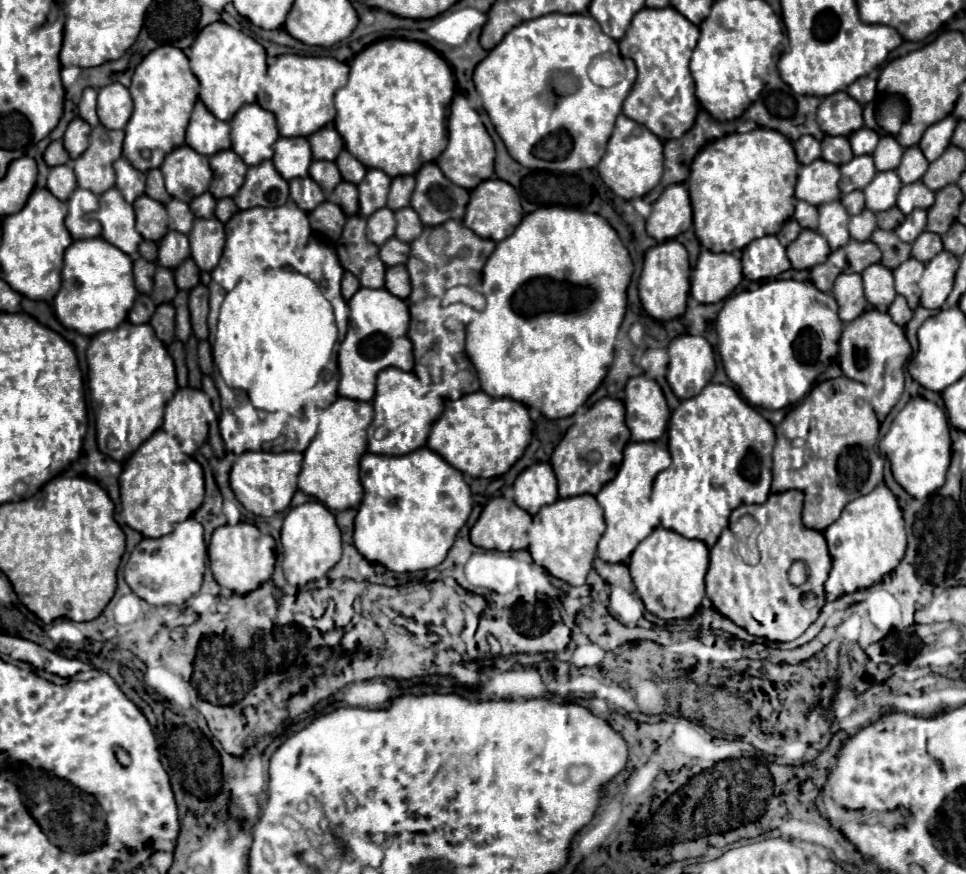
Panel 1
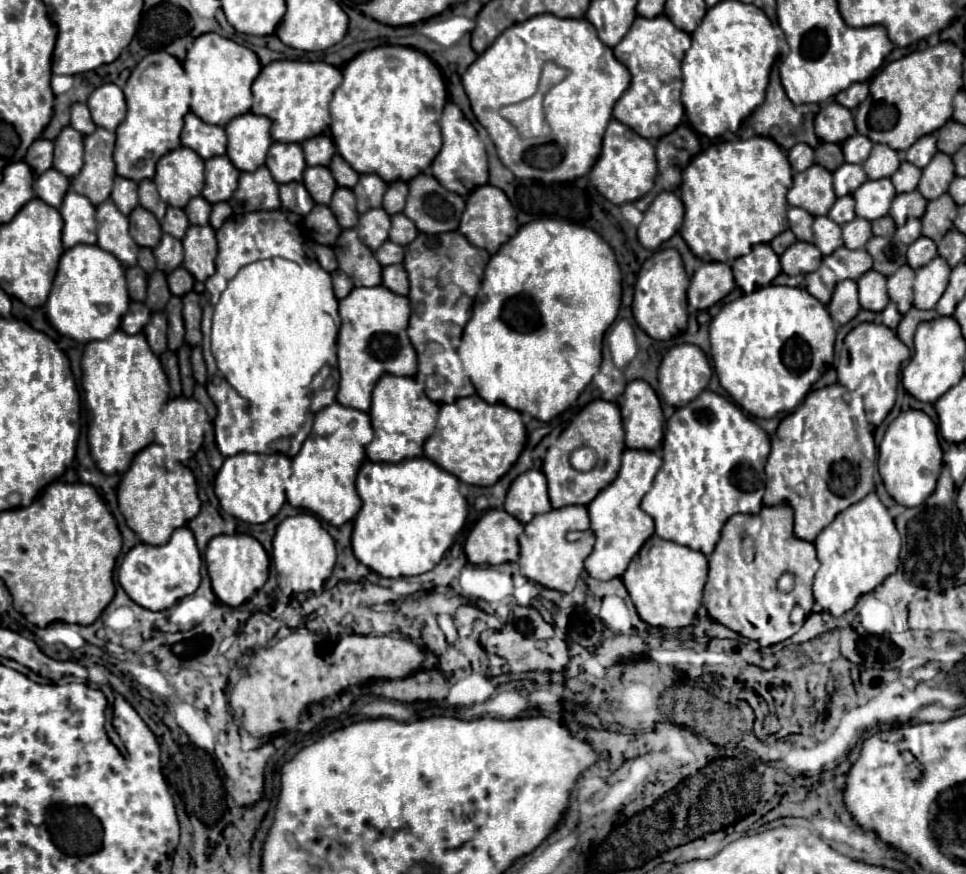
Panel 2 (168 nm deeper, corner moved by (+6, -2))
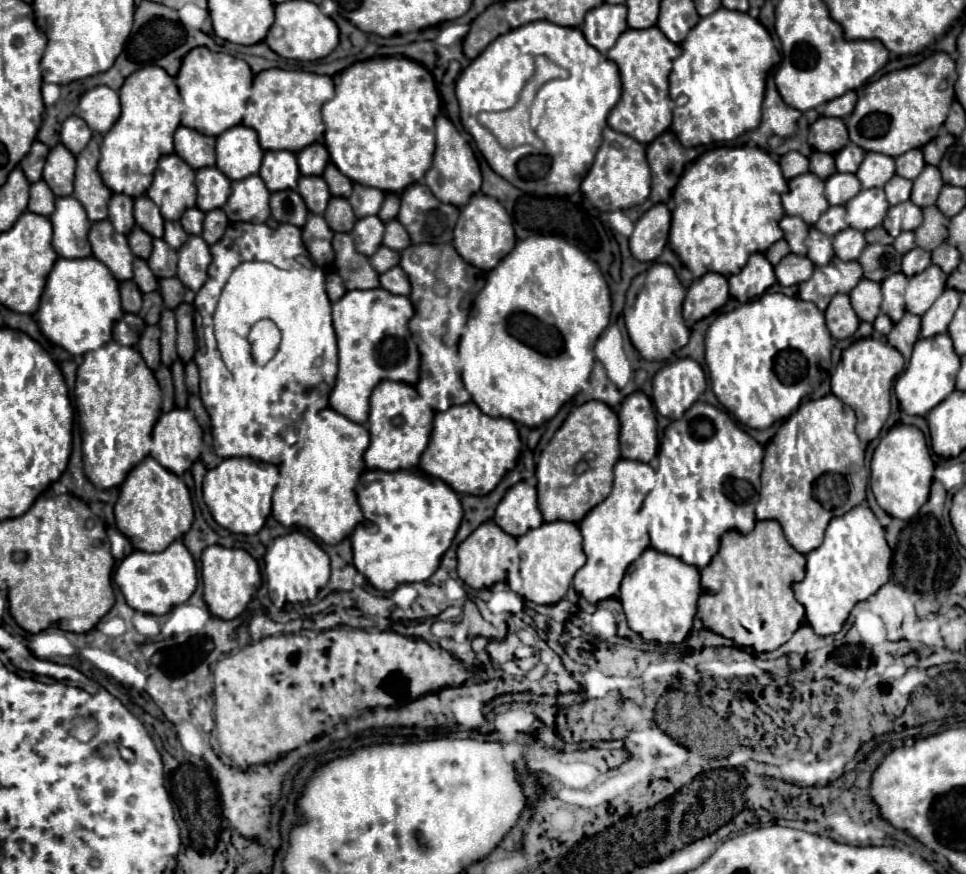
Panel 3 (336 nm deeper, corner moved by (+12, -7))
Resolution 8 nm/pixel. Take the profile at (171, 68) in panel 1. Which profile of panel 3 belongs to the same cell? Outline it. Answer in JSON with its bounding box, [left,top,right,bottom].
[98,65,182,195]

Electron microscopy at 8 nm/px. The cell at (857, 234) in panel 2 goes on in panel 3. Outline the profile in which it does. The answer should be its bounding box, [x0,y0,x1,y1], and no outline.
[832,227,866,261]

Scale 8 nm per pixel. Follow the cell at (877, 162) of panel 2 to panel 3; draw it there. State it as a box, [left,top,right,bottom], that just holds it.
[856,153,894,187]

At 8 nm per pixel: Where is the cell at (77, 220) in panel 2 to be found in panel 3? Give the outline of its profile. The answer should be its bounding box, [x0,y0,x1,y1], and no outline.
[50,197,90,259]

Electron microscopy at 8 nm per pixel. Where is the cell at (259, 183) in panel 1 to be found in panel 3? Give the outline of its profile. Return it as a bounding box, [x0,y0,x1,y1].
[222,175,270,223]

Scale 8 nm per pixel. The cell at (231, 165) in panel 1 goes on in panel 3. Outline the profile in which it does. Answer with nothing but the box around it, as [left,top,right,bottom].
[196,167,230,211]

